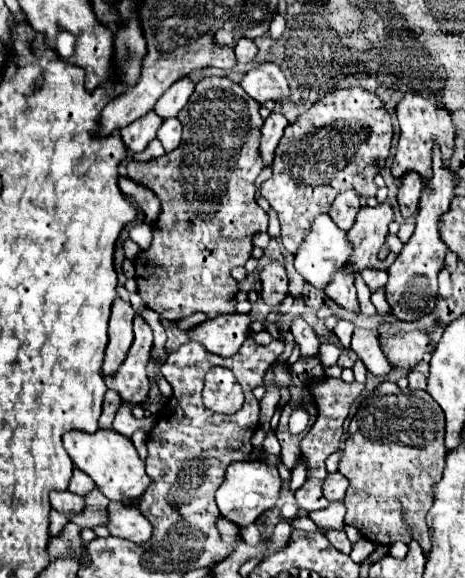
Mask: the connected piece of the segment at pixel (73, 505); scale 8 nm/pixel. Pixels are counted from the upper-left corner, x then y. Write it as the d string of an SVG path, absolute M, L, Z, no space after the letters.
M68 490L64 492L52 492L50 496L50 502L52 502L52 508L64 516L72 516L72 514L80 514L84 508L86 508L86 502L82 496L76 496Z

